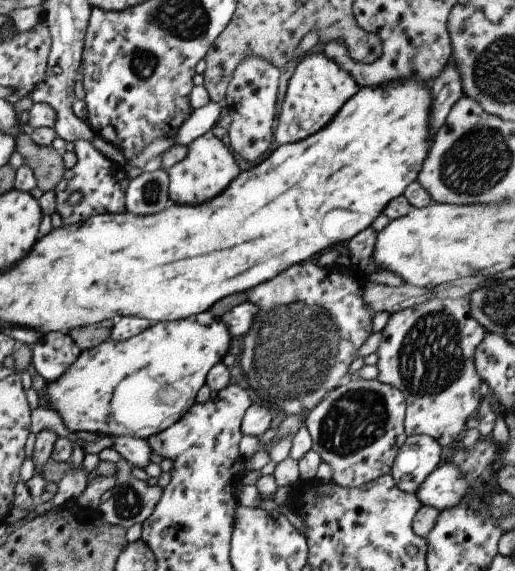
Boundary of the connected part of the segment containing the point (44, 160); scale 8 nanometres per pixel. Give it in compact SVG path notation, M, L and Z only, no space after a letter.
M23 131L17 137L16 151L22 155L23 163L30 166L37 181L37 187L43 192L50 191L62 181L66 167L63 155L52 146L42 147L32 141L29 131Z

